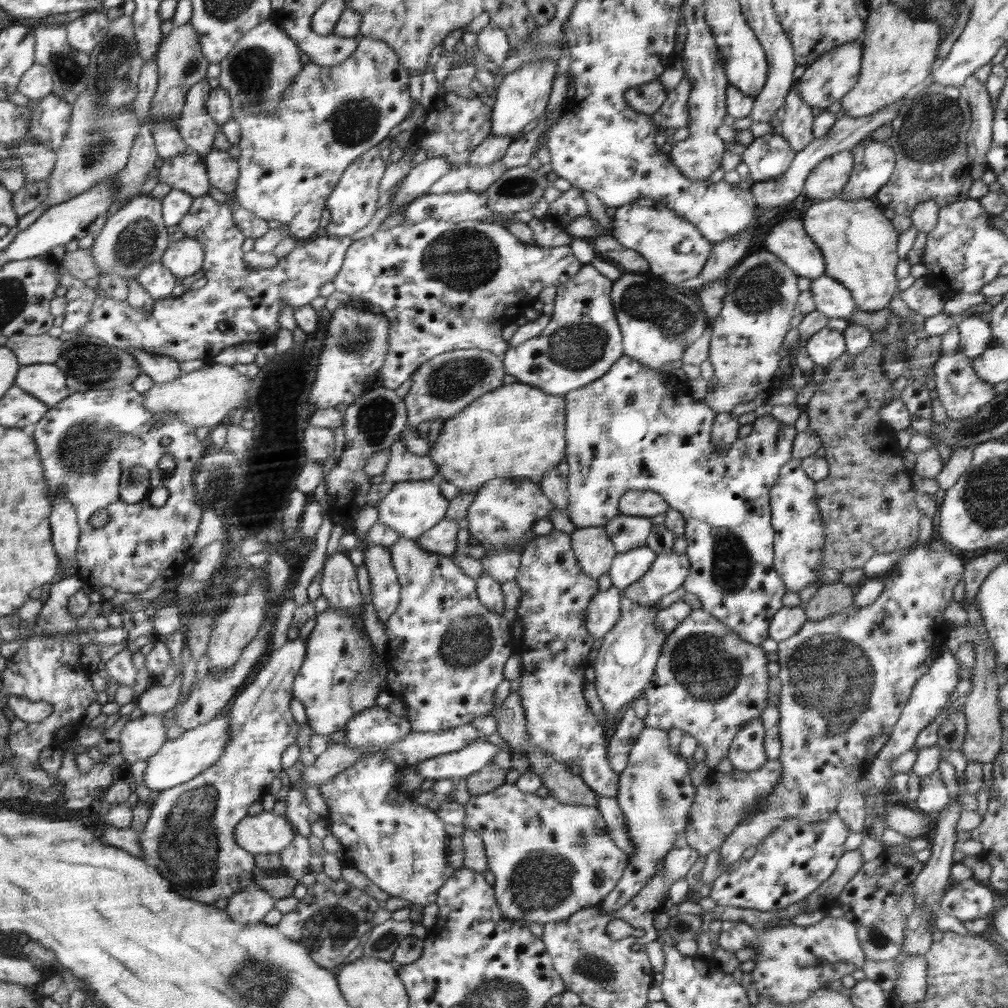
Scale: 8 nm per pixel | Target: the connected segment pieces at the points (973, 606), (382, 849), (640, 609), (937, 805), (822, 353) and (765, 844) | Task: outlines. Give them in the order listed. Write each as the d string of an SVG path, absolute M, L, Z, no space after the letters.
M972 601L966 611L968 613L967 624L952 628L946 639L945 646L950 650L958 650L966 642L971 642L974 647L976 663L972 668L973 676L970 679L972 682L971 692L966 695L967 699L963 708L967 720L967 731L961 751L969 762L980 762L980 764L985 765L995 761L1003 746L1003 714L998 702L1002 678L996 668L993 644L988 637L988 632L986 632L984 620L980 616L980 610L978 610L978 604Z
M374 704L356 714L344 730L343 742L348 747L370 747L373 753L364 754L354 766L319 787L329 807L328 832L342 843L341 856L350 858L356 869L382 891L406 899L419 909L436 903L444 884L456 874L444 850L448 846L444 822L427 806L392 802L406 800L408 794L396 786L398 766L388 758L388 747L411 731L409 721Z
M622 596L623 614L611 632L603 637L601 648L595 662L595 689L604 704L606 720L624 710L626 704L634 702L642 690L650 684L650 678L658 668L660 653L663 652L666 632L656 628L656 610L650 606L640 606L626 596Z
M936 770L932 774L920 779L920 790L914 807L925 813L938 812L944 809L951 801L950 791L946 790L940 773Z
M828 327L810 336L805 345L810 360L820 368L832 364L840 354L844 354L844 350L847 350L844 348L844 337L842 332Z
M838 813L820 824L786 820L756 846L754 856L736 861L711 884L710 897L717 906L754 910L782 910L805 900L834 873L846 836L848 826Z

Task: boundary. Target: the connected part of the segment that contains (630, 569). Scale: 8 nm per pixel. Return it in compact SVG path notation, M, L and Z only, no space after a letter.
M646 546L618 553L609 571L612 586L623 590L640 581L654 564L656 556L655 551Z

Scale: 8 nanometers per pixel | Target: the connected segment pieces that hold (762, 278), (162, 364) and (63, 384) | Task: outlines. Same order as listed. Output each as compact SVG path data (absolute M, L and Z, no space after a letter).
M768 251L746 255L732 269L722 308L711 324L708 361L714 367L714 376L707 382L708 394L703 399L718 415L753 401L774 383L772 376L780 364L776 352L792 322L792 310L800 294L796 280L795 270Z
M130 347L127 351L138 358L142 373L152 376L156 383L172 382L184 375L180 370L181 362L174 357L155 355L142 347Z
M56 363L23 366L17 385L50 408L62 405L73 394L68 384L68 375Z

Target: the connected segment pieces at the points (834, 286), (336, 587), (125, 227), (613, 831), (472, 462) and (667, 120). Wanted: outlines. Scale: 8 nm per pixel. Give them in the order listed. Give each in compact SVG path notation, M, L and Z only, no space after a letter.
M825 274L811 279L810 294L814 300L815 309L829 318L847 319L858 308L851 291L839 280L830 278Z
M344 550L326 557L321 569L320 592L327 599L328 609L344 609L348 613L356 613L358 609L363 611L356 569Z
M152 193L138 195L128 202L109 218L102 234L94 239L91 249L101 275L116 274L127 280L139 278L154 262L163 262L164 254L174 241L170 239L165 221L163 200L155 198Z
M597 795L598 808L603 813L606 820L607 829L610 831L611 838L616 842L627 854L627 858L632 857L634 847L628 836L628 828L626 828L626 820L620 806L618 806L617 797L608 797L606 795Z
M518 382L508 385L503 384L499 389L492 390L487 394L484 394L482 397L476 398L476 401L464 408L456 417L450 418L442 425L442 430L440 430L440 434L438 434L436 444L432 446L432 449L430 448L428 456L437 467L437 478L454 483L461 493L468 493L471 491L476 492L482 488L484 484L487 484L488 481L492 481L500 477L524 477L525 479L530 479L530 481L540 484L542 482L543 475L558 467L558 462L564 458L564 444L567 444L566 407L566 400L562 395L545 394L543 391L537 390L534 386Z
M684 77L680 83L667 94L662 106L652 114L652 123L662 130L669 127L684 128L690 122L688 96L692 90L692 81Z

